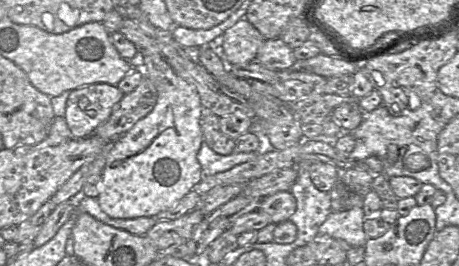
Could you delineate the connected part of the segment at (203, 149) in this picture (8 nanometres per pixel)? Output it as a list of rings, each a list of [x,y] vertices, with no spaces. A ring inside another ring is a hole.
[[[203,141],[197,154],[197,160],[201,165],[203,176],[208,176],[229,170],[236,165],[253,160],[257,156],[258,154],[256,152],[235,151],[229,155],[221,155],[214,152],[212,148]]]

